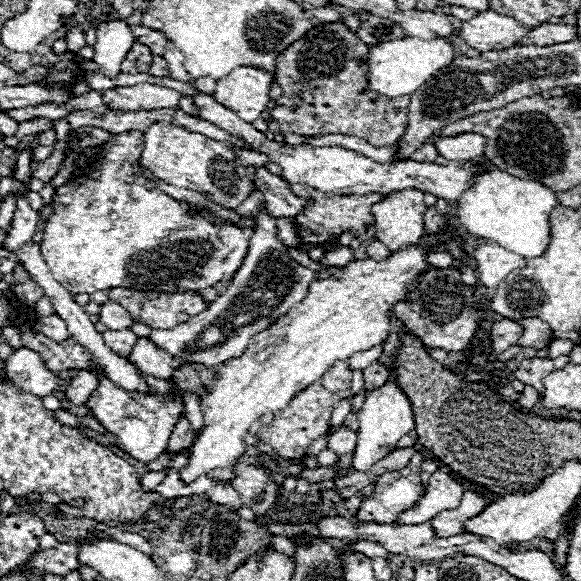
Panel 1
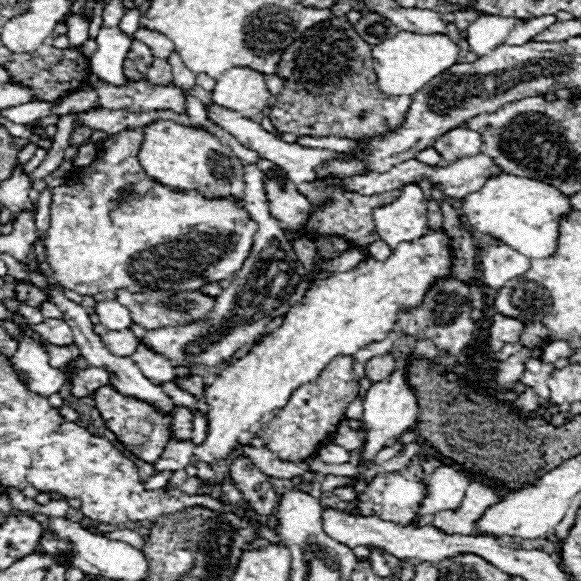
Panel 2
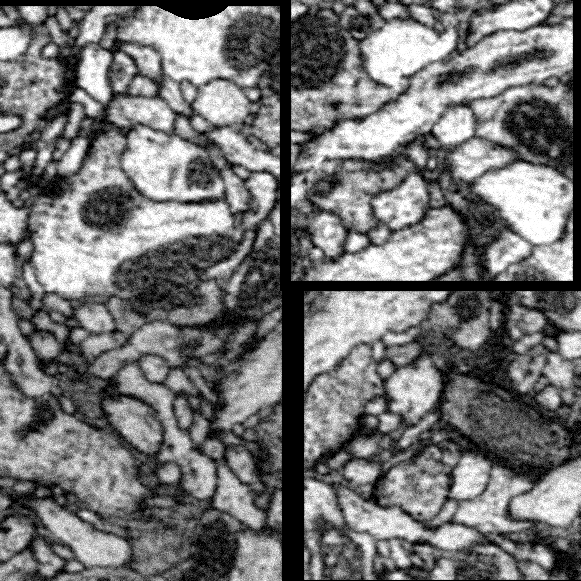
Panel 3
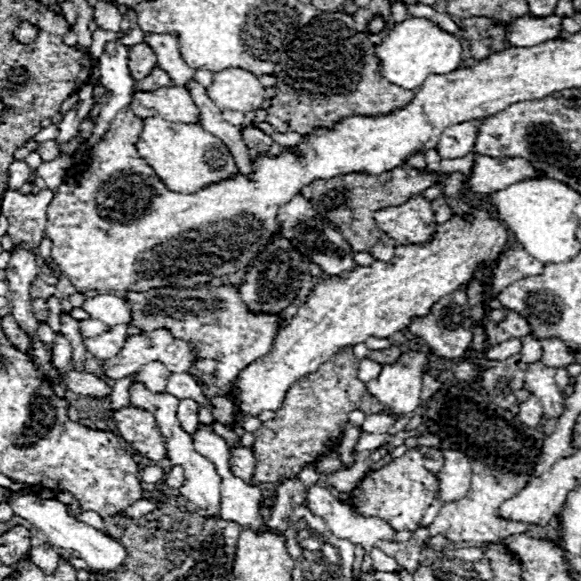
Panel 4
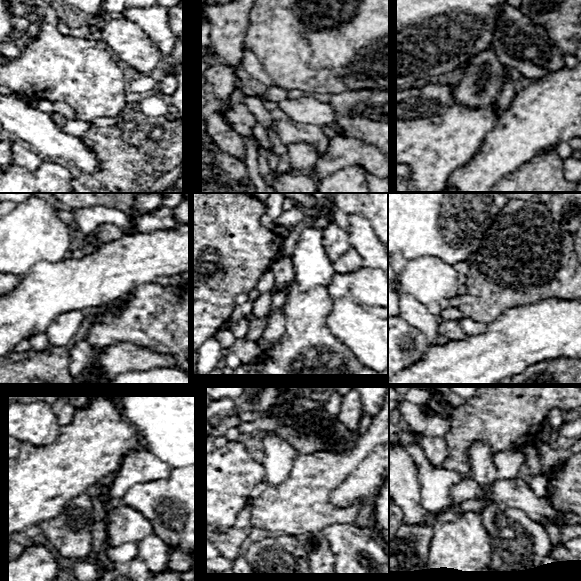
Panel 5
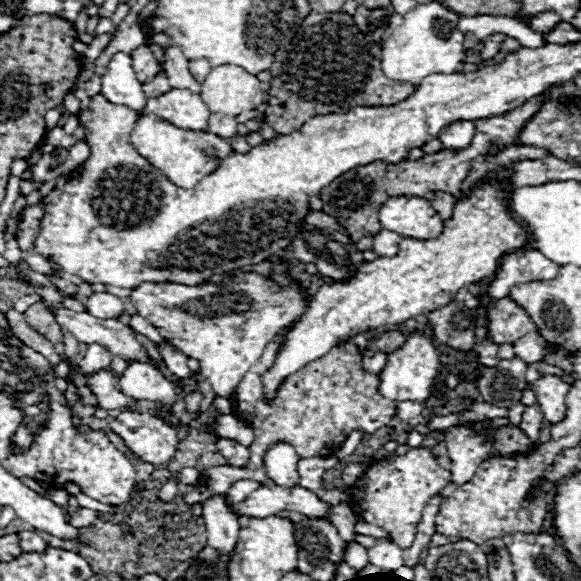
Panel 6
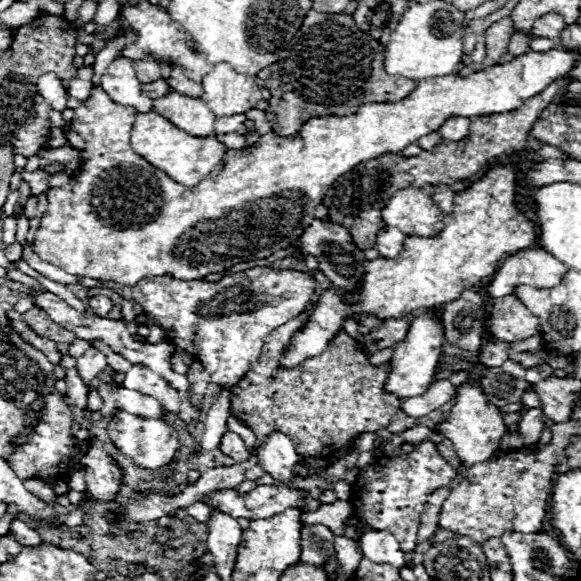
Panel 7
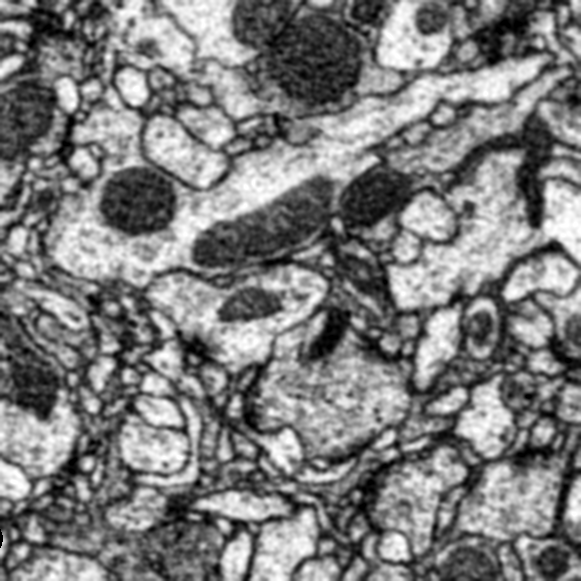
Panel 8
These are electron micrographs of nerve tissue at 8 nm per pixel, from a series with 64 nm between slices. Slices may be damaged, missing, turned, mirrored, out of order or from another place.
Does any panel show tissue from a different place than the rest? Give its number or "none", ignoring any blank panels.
none

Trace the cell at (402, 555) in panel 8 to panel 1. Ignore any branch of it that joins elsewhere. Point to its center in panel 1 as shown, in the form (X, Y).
(381, 568)

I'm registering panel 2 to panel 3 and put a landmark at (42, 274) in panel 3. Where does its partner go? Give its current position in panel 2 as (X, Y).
(59, 263)

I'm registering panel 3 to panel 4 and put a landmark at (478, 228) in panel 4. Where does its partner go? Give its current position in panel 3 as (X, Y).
(476, 212)

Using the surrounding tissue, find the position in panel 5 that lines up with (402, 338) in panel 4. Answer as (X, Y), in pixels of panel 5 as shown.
(23, 540)

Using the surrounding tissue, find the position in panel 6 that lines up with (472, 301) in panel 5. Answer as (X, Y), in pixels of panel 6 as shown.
(277, 112)

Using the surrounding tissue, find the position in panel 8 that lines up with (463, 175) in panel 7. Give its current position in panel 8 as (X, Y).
(451, 170)

